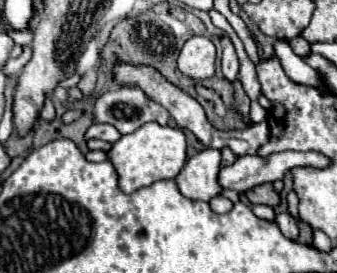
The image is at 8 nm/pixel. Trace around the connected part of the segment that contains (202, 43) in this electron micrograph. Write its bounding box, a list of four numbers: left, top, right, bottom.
[178,37,216,79]

